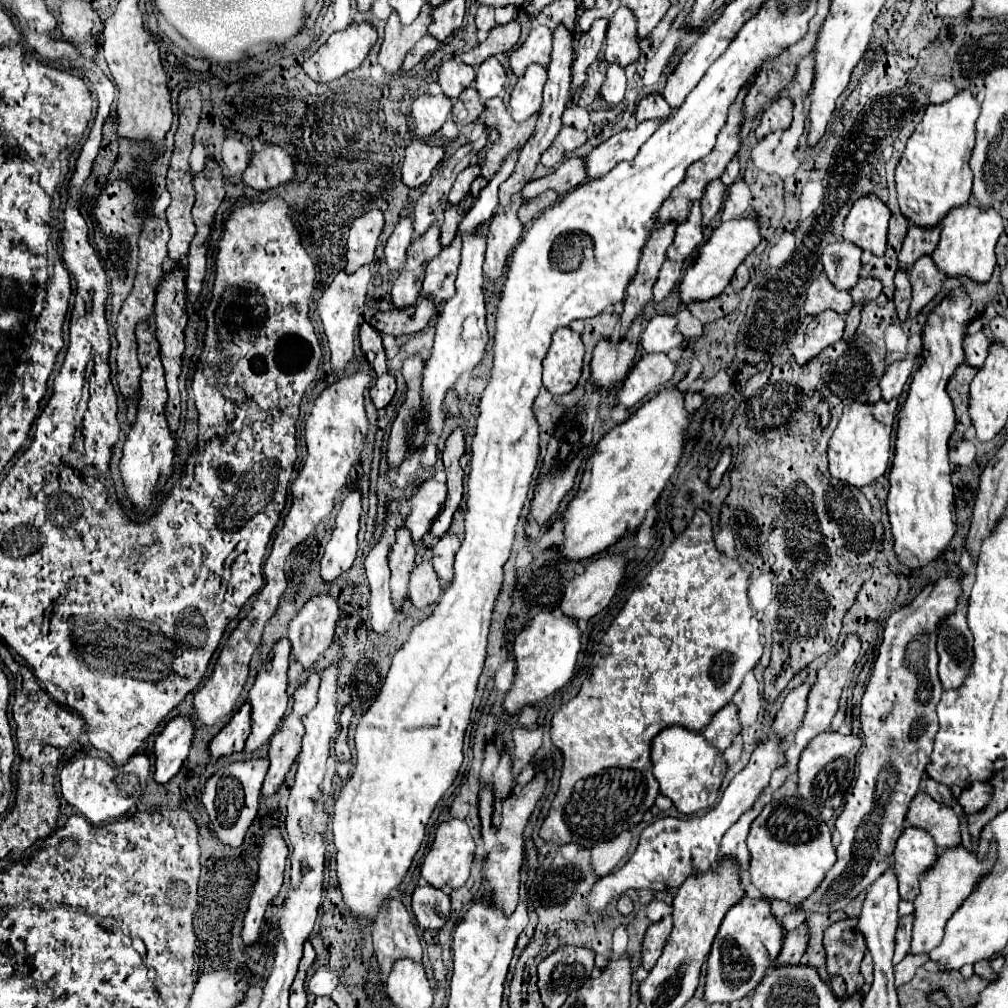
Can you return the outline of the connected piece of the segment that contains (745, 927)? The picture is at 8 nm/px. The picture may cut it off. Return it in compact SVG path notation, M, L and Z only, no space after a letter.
M743 897L739 903L735 903L727 911L707 959L705 1001L731 1003L753 993L753 989L763 979L765 971L775 963L777 953L783 947L783 939L785 929L775 919L767 899Z

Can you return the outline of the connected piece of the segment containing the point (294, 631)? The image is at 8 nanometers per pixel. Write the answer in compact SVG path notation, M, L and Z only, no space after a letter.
M331 593L313 595L289 623L289 641L297 661L309 669L331 645L339 619L337 599Z

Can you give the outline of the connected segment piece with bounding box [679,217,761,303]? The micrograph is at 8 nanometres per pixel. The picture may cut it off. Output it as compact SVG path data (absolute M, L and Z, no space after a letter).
M743 217L743 219L733 219L721 223L709 237L709 241L699 249L697 261L687 267L685 277L679 285L681 291L681 301L689 303L691 299L713 299L717 297L731 281L735 269L745 261L745 257L759 245L759 219L755 217Z

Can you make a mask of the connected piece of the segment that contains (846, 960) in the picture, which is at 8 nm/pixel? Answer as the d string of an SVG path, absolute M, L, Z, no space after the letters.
M845 919L827 927L823 945L827 953L827 971L837 973L847 983L847 995L853 995L861 985L859 973L861 959L865 955L863 937L855 931L857 919Z

